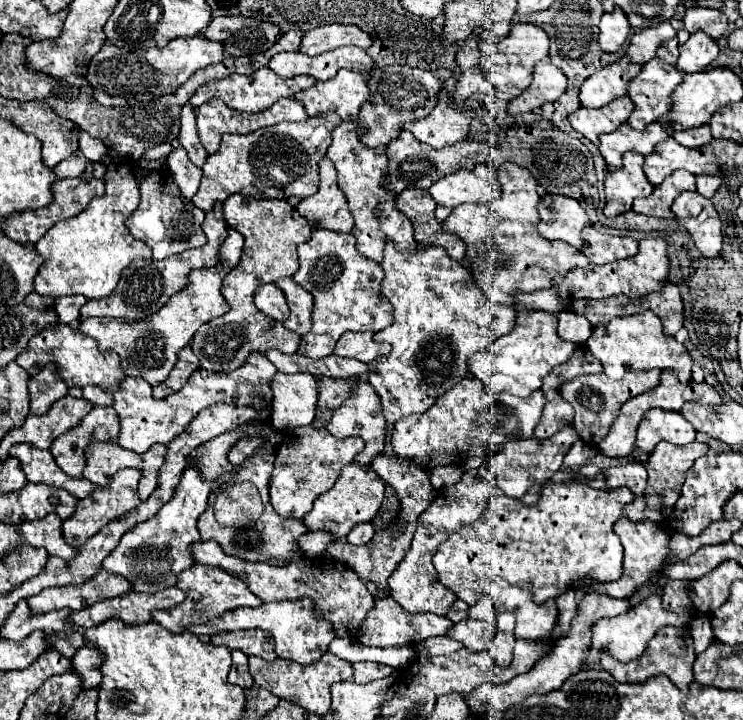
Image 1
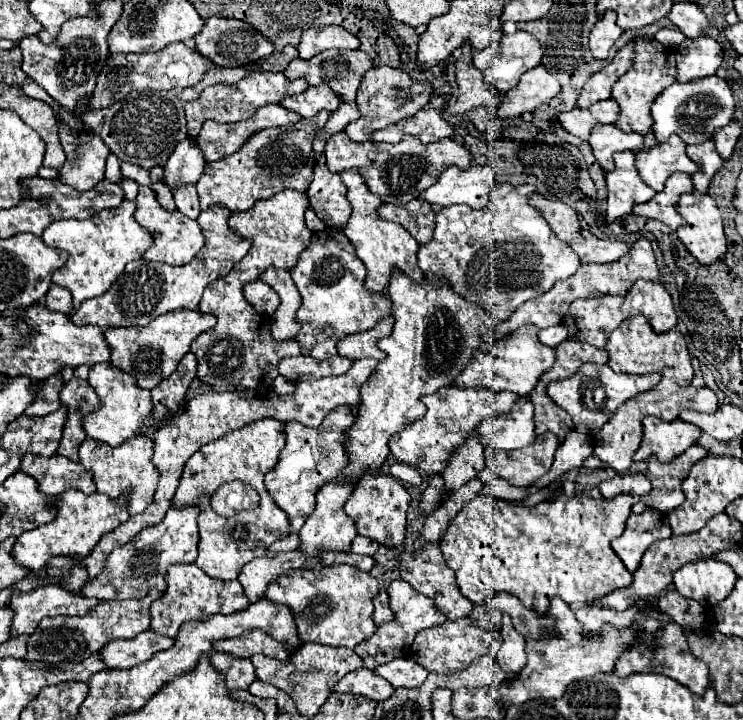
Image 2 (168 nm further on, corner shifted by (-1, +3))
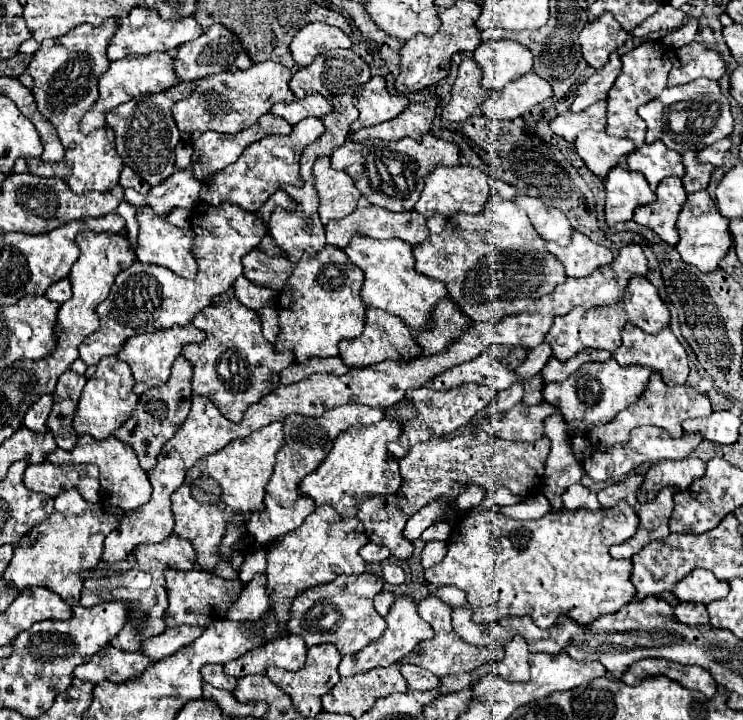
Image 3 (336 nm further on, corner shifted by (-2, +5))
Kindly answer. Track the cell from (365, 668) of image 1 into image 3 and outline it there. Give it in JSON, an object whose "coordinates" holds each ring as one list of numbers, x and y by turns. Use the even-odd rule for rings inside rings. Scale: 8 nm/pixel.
{"coordinates":[[401,664,401,674,407,680,407,686,411,690,431,690,437,688,439,678,433,676,429,670,423,670,413,664]]}

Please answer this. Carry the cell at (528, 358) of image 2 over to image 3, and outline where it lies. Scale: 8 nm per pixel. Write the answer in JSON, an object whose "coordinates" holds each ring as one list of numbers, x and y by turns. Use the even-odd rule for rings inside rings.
{"coordinates":[[489,346,477,358,473,358,469,362,463,362,459,366,449,368,447,372,435,376,433,382,431,382,431,386,435,390,451,390,451,388,457,388,461,384,475,382,475,384,487,384,495,392,505,390,505,388,511,388,513,384,519,384,521,382,521,376,517,376,519,374,517,370,527,360,529,352,531,352,531,348,523,348,523,346]]}

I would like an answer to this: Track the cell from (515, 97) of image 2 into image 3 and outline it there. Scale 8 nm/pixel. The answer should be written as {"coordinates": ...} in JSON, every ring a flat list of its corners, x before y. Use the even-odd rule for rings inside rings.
{"coordinates":[[529,72,519,80,515,80,513,84,507,84,501,90,501,94,497,98,487,100,481,106,481,110,491,120,513,120,551,96,553,96,551,84,541,76]]}

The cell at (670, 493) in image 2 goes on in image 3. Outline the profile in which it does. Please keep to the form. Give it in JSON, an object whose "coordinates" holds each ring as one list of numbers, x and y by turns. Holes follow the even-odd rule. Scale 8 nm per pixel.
{"coordinates":[[699,458,661,460,647,470,637,500,641,504,651,502,661,488,669,488,671,492,683,492,701,474,705,474,705,462]]}

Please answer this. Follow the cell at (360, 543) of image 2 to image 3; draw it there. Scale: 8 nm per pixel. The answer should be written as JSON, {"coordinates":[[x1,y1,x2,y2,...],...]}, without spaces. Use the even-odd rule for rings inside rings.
{"coordinates":[[371,542,365,544,361,550,363,550,363,552,359,552,359,554,361,554,361,558,363,558,365,562,383,562,385,558,391,556,389,548,379,546,379,544,371,544]]}

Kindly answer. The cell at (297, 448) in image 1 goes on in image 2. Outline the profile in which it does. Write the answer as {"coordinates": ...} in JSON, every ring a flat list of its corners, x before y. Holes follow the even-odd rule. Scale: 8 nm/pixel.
{"coordinates":[[336,406,336,410,332,410,318,428,308,428,300,422,286,422,286,446,280,452,278,464,266,474,264,484,276,506,286,512,290,520,290,534,298,532,312,514,320,486,334,480,348,464,348,456,344,452,344,430,352,424,352,406]]}

